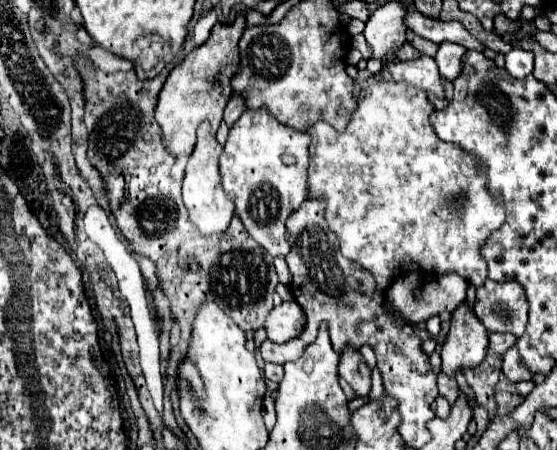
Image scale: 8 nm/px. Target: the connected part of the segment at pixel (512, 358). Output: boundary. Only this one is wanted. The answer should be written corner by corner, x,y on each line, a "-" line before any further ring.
509,348
505,354
503,354
503,374
511,380
511,382
521,382
521,380
531,380
533,374
527,374
527,368
523,366
521,358
519,358
519,352
513,348

